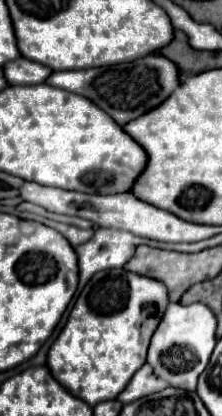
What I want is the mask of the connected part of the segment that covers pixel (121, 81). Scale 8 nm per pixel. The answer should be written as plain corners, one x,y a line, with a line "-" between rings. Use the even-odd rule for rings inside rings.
147,55
133,63
123,65
123,69
81,69
81,71
55,71
45,81
47,85
83,95
91,99
97,107
101,107
107,115
113,117
115,123
125,125
131,119
141,117
143,113
151,111
153,107
161,105
179,85
177,81
177,67
165,59
163,55

